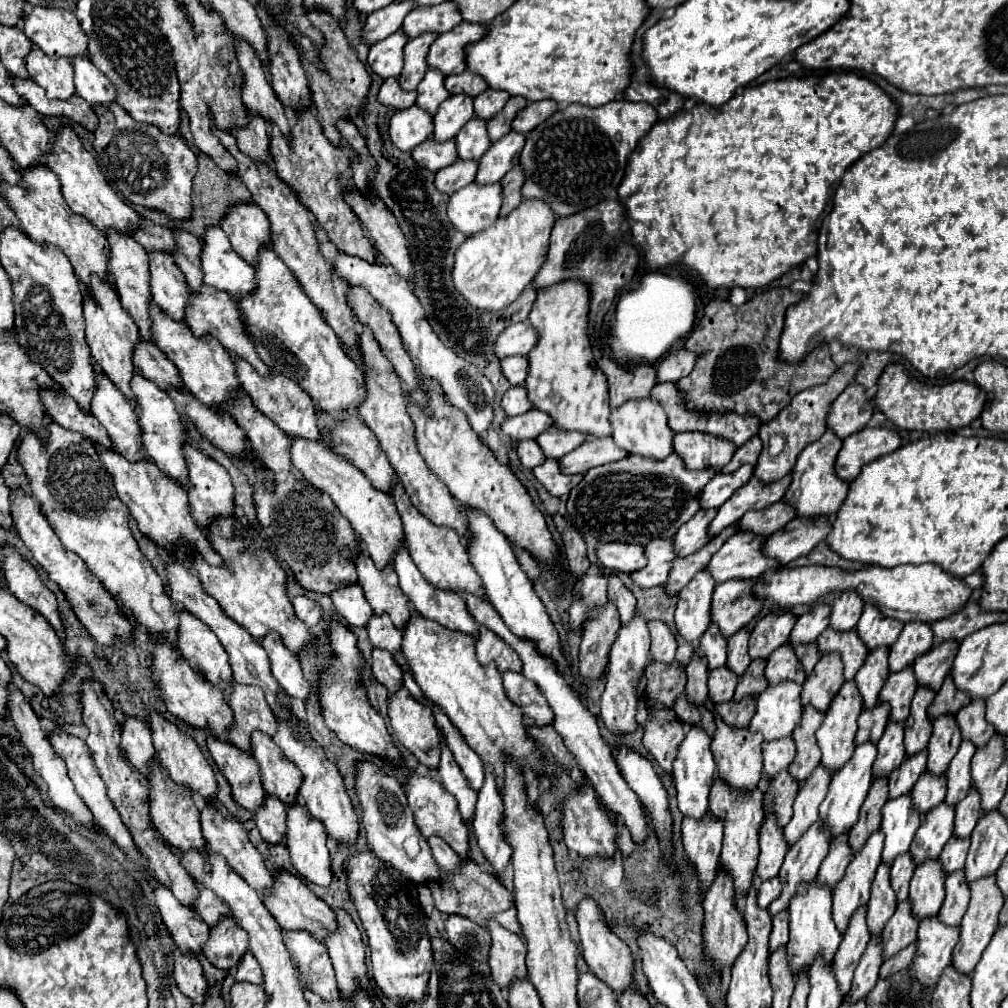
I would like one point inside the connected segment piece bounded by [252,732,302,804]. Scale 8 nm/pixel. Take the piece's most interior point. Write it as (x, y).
(281, 779)

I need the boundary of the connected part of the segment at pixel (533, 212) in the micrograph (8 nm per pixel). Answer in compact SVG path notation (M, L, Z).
M522 200L508 216L498 218L486 230L470 236L456 252L454 284L458 292L476 308L508 308L542 268L548 252L550 230L556 222L552 208L544 200Z

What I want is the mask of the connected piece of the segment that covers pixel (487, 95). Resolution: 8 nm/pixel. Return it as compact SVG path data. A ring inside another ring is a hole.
M488 88L486 92L482 92L482 94L478 94L474 98L474 112L482 120L490 120L492 116L496 116L504 108L504 104L508 102L508 98L510 98L508 92Z

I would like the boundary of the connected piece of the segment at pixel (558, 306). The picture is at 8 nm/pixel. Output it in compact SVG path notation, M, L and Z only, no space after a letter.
M562 280L550 288L542 288L530 312L530 322L540 334L540 342L528 354L530 370L526 378L528 396L534 408L548 412L554 418L554 426L562 430L578 430L590 436L610 436L610 404L608 404L608 382L604 372L598 372L590 338L588 338L588 312L590 312L590 290L582 280Z

